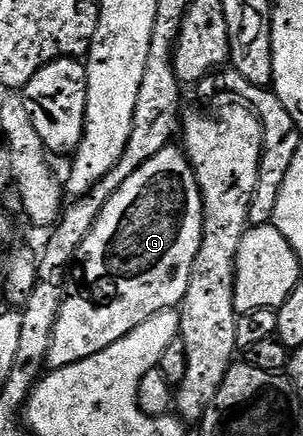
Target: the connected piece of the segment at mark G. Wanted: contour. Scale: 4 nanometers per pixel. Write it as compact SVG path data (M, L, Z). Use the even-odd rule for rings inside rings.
M178 145L166 146L153 160L141 164L121 188L103 205L93 232L85 236L85 244L77 248L77 256L69 267L67 295L63 297L61 312L57 318L47 365L60 370L69 364L77 364L121 340L137 324L145 324L149 316L157 316L162 310L176 309L182 303L189 288L189 276L193 260L203 239L203 193L195 169L186 153Z

